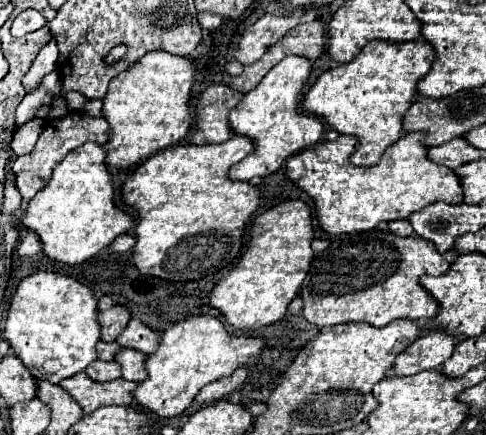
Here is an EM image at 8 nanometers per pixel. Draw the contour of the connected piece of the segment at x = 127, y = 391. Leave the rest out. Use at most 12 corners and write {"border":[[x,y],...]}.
{"border":[[84,372],[60,382],[86,414],[130,406],[136,382],[94,382]]}

